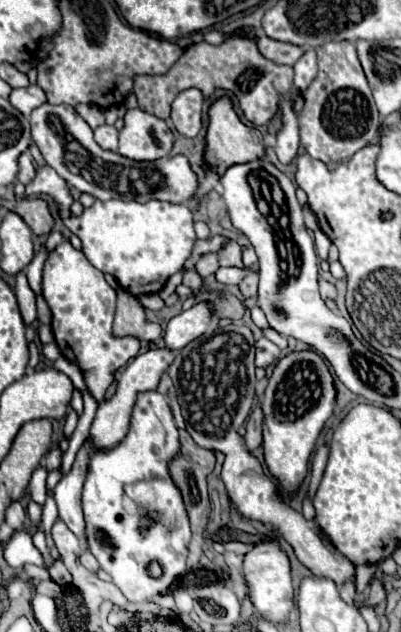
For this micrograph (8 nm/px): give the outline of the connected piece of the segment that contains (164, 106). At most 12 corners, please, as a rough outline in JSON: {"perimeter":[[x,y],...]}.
{"perimeter":[[255,39],[193,43],[165,75],[135,75],[139,109],[169,121],[181,91],[235,95],[245,121],[269,123],[293,67]]}

